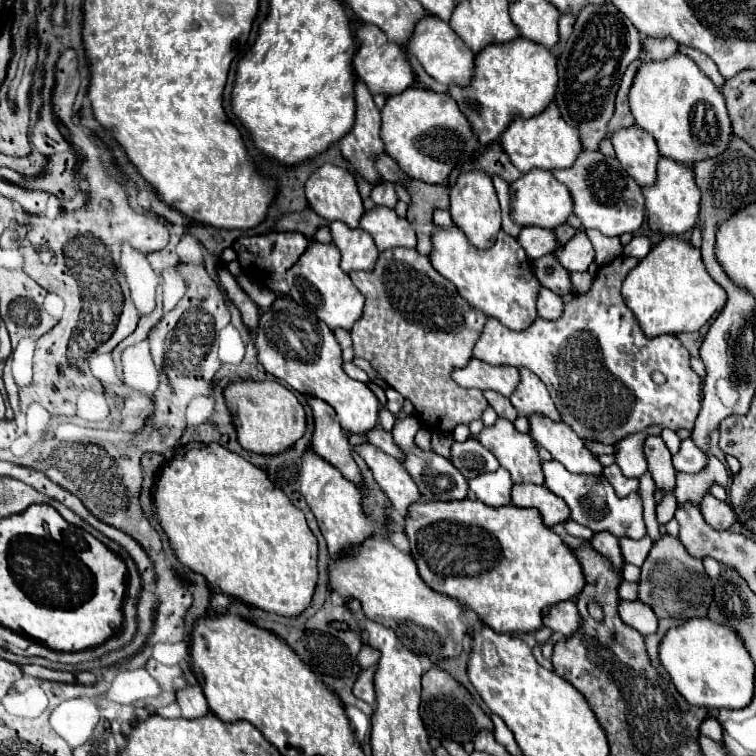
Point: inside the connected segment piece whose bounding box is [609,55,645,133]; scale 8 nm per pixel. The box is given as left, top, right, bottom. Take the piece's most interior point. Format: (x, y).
(622, 117)

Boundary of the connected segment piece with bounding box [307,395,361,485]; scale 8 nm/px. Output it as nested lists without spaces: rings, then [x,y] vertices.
[[[307,397],[307,403],[313,411],[313,439],[311,439],[311,449],[321,455],[325,461],[335,465],[349,481],[355,485],[361,483],[361,473],[351,457],[351,445],[347,441],[345,429],[337,423],[335,411],[317,397]]]

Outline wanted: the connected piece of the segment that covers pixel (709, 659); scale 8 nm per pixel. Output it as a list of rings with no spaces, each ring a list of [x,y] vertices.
[[[689,619],[667,631],[659,643],[659,659],[677,691],[693,705],[713,709],[743,709],[753,699],[753,661],[739,635],[709,619]]]

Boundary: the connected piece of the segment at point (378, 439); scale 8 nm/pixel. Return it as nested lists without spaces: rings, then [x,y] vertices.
[[[379,425],[377,427],[373,427],[373,431],[367,431],[365,435],[363,435],[371,445],[375,445],[375,447],[381,447],[385,453],[389,453],[389,455],[393,455],[395,459],[403,459],[403,451],[393,443],[393,437],[391,437],[391,433],[389,431],[383,431]]]

